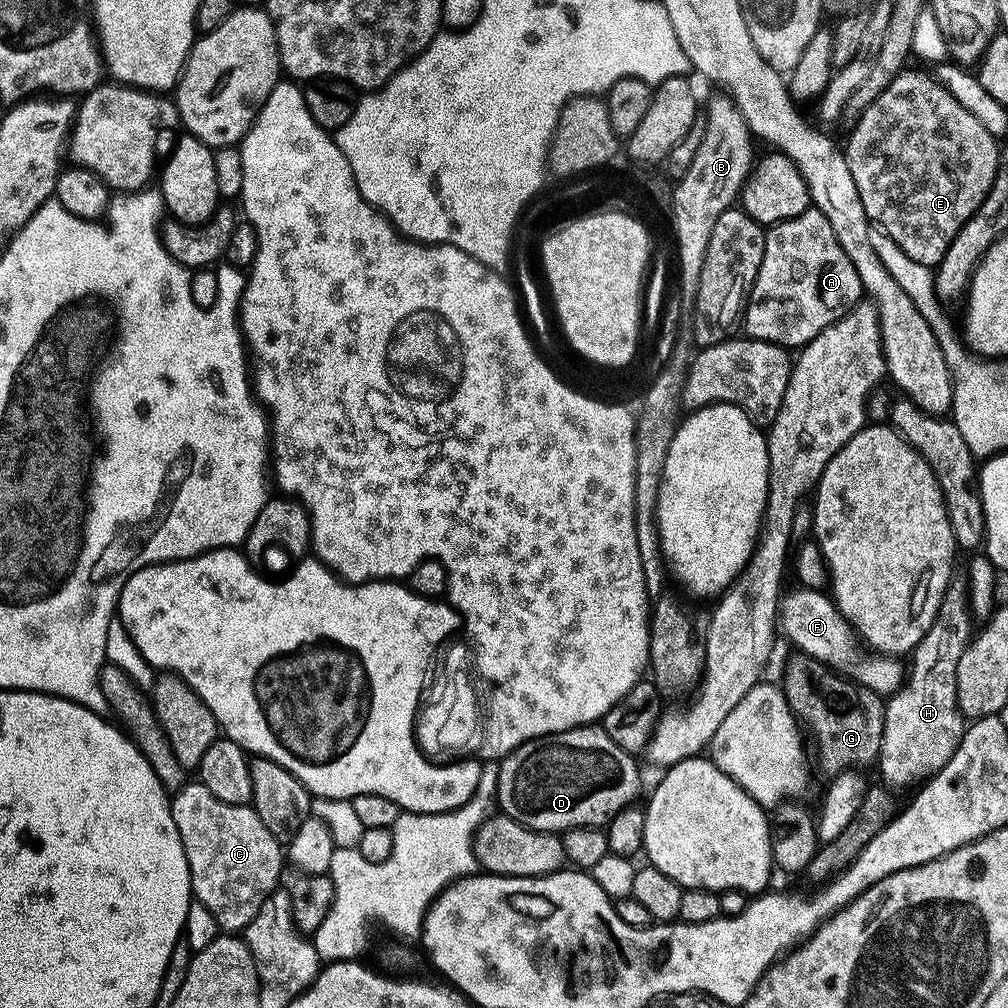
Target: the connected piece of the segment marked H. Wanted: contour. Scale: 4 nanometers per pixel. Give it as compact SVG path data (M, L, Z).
M952 583L934 626L930 626L930 634L911 653L912 668L910 664L904 684L887 701L886 734L878 769L884 779L881 781L893 790L915 789L931 780L958 754L958 746L962 746L966 721L958 706L958 664L974 635L972 620L969 585Z

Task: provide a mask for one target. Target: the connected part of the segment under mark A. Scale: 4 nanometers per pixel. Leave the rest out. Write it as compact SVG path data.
M810 210L793 220L775 225L768 232L766 258L762 258L762 270L758 270L758 282L754 282L748 295L748 306L744 313L742 328L751 339L777 344L789 350L803 349L805 344L814 342L830 326L834 326L865 299L865 290L854 264L846 258L846 250L838 242L830 222L821 212Z

